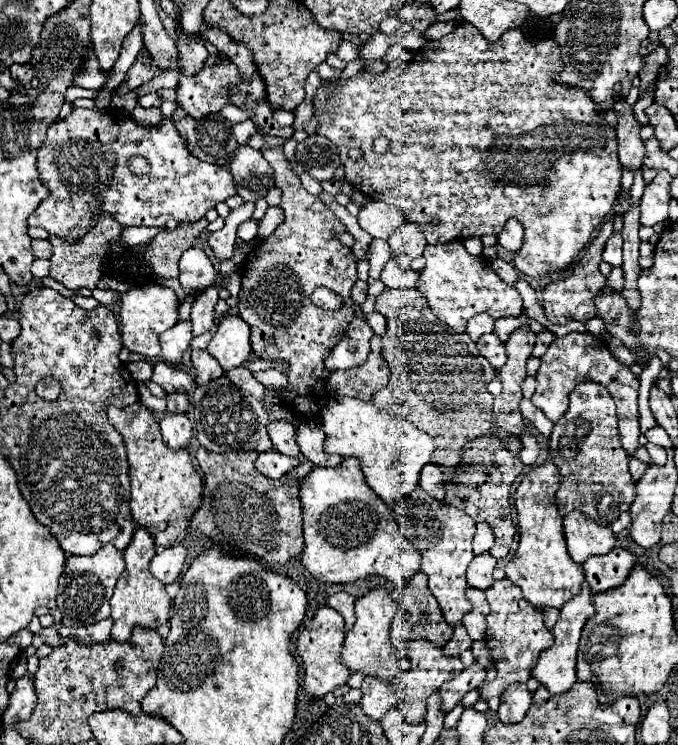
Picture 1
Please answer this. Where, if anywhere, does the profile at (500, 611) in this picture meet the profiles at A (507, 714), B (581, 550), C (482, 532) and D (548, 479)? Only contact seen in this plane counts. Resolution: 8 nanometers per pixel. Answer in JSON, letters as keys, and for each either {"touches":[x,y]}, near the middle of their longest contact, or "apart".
{"A":{"touches":[509,685]},"B":"apart","C":"apart","D":{"touches":[522,594]}}

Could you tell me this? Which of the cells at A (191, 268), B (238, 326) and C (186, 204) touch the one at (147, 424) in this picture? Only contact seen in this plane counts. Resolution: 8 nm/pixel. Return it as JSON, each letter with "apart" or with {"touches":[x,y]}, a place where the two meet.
{"A":"apart","B":"apart","C":"apart"}

